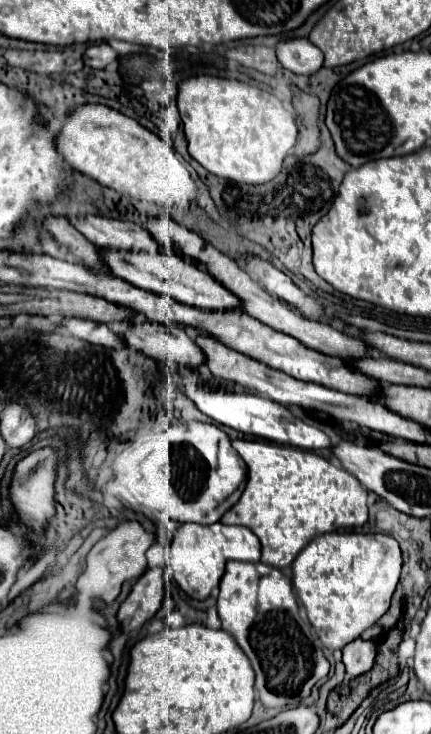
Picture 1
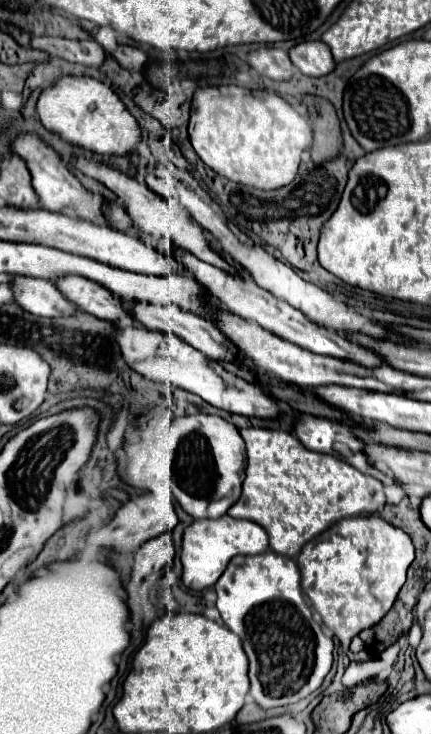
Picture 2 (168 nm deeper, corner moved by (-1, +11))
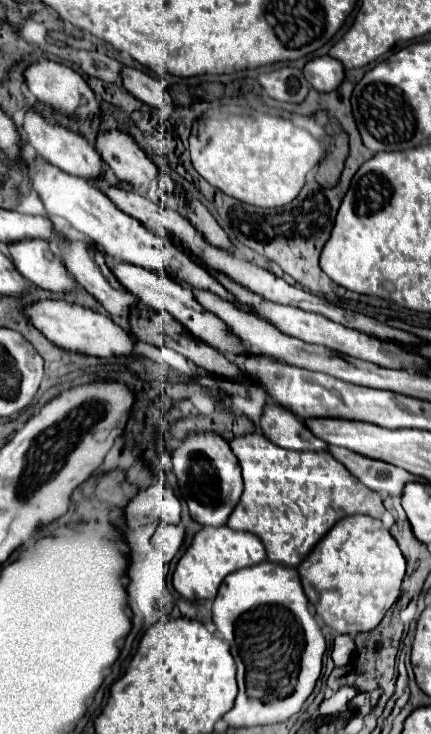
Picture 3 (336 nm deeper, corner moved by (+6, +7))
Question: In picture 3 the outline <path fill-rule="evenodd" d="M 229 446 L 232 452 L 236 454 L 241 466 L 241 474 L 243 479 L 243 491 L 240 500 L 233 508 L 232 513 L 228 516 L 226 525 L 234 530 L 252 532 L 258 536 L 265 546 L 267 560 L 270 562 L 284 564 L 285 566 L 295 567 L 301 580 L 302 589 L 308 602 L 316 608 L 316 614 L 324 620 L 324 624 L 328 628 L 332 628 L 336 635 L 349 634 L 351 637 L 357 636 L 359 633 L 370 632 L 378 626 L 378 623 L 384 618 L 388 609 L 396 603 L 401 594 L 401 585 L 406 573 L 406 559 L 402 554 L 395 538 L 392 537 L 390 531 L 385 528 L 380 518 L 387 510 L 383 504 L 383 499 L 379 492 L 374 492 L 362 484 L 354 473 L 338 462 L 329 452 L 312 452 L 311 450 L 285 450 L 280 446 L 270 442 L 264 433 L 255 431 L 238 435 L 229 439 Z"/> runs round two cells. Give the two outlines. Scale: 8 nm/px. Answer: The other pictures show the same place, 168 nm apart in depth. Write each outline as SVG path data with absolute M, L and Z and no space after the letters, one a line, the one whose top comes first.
M260 430L229 439L229 446L241 466L243 491L239 502L228 516L226 525L234 530L252 532L258 536L265 546L267 560L270 562L298 566L341 518L366 515L380 519L387 510L381 494L362 484L354 473L349 472L349 469L329 452L285 450L270 442Z
M366 515L345 516L338 520L306 558L295 566L304 594L308 602L316 608L316 614L336 635L349 634L351 637L370 632L378 626L401 594L406 567L406 559L390 531L380 519Z

